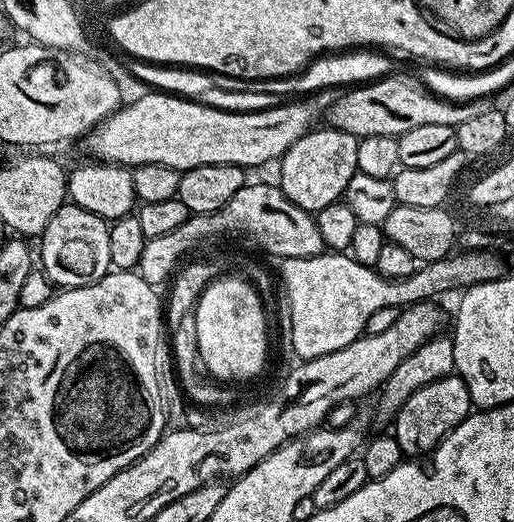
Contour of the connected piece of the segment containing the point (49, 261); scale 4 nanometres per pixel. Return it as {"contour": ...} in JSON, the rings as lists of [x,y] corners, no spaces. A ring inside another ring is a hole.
{"contour":[[[67,202],[59,210],[55,210],[55,218],[47,222],[47,230],[43,230],[39,244],[40,267],[50,284],[58,289],[91,286],[111,270],[109,224],[103,217],[91,214],[91,210],[83,210],[72,202]]]}

